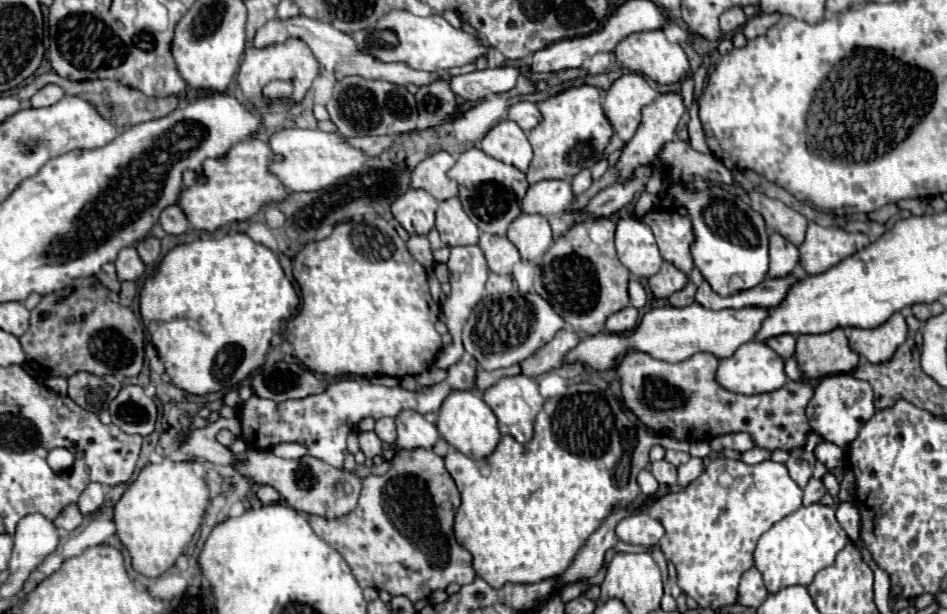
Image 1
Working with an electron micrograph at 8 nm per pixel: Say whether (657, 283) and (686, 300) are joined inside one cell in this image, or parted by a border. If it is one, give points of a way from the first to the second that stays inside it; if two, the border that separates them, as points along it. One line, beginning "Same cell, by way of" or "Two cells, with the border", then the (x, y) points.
Two cells, with the border (666, 301), (672, 294), (687, 286), (691, 277)

